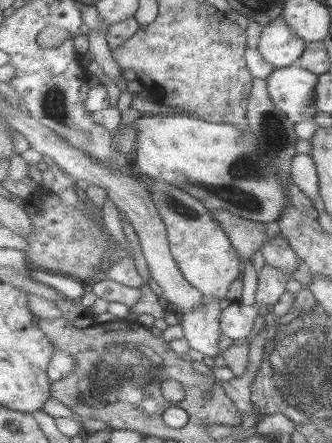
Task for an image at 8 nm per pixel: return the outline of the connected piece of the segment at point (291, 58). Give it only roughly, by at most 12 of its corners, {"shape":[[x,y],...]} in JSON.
{"shape":[[283,17],[263,26],[258,50],[276,68],[309,46]]}

